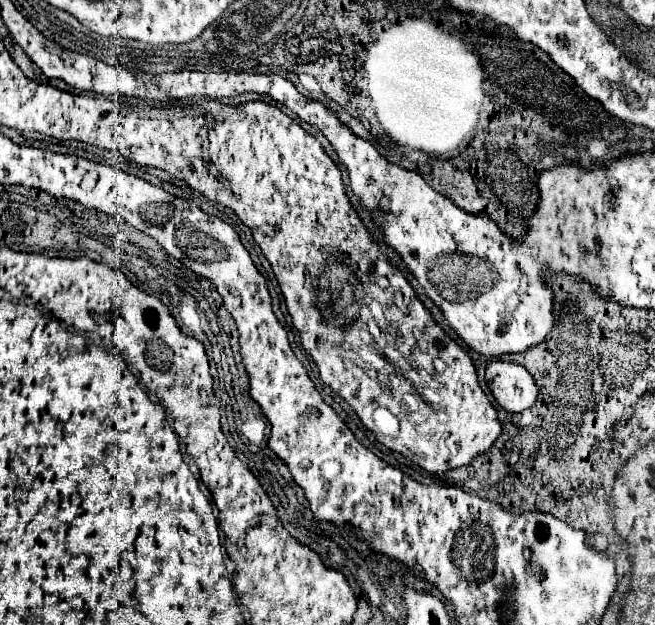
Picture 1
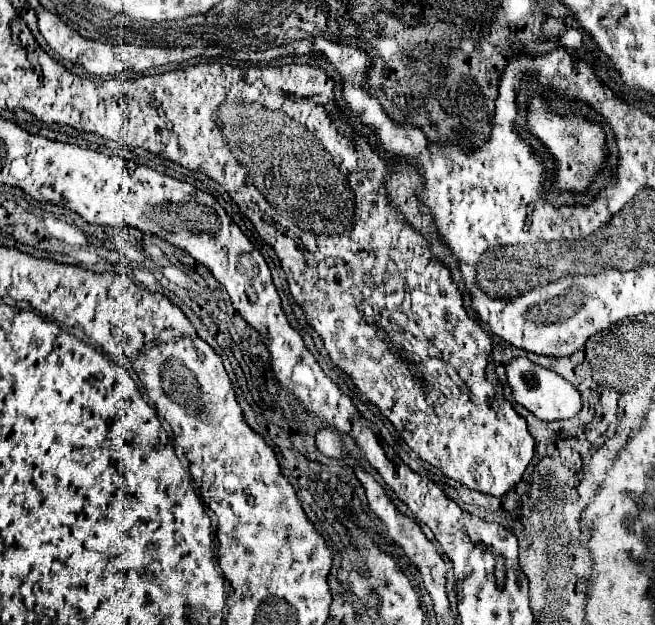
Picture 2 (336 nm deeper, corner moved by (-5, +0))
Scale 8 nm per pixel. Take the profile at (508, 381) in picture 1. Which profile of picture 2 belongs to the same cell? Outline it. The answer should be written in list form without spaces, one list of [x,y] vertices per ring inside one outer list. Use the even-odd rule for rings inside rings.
[[[528,358],[512,360],[506,366],[506,374],[508,374],[514,400],[526,410],[530,410],[534,416],[538,416],[540,420],[564,420],[576,416],[582,410],[582,396],[568,380],[564,380],[560,374],[552,370],[546,370],[530,362]]]

